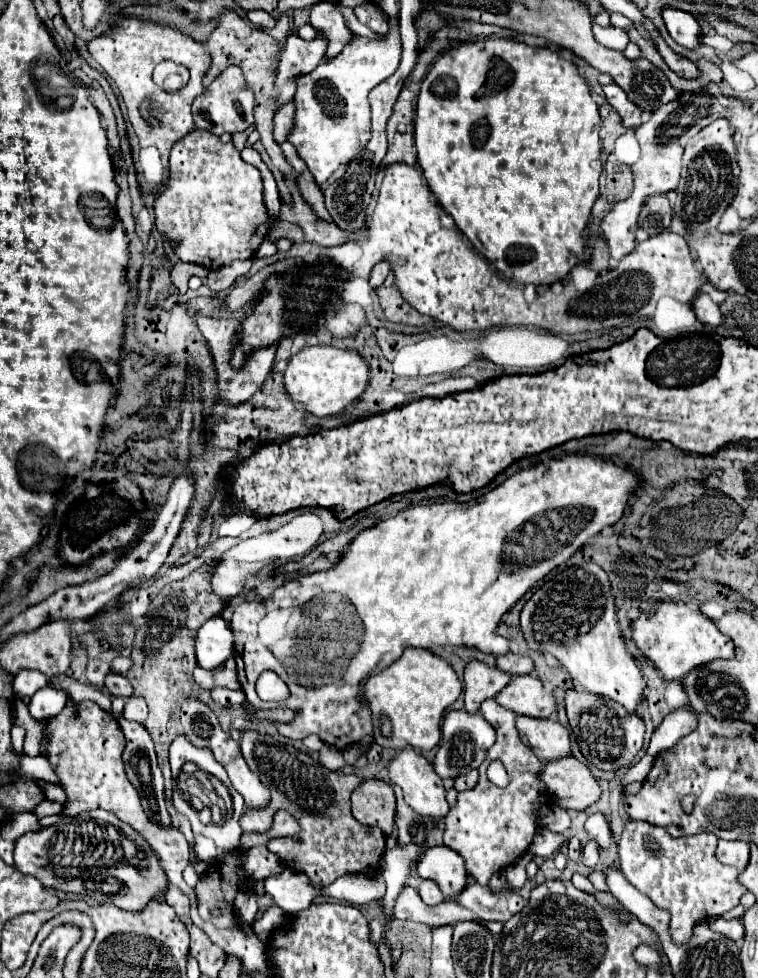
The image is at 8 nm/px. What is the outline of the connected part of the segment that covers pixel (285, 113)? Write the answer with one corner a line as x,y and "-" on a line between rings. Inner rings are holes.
285,104
281,110
275,112
275,118
273,118
273,138
281,144
287,140
287,134
289,134
289,128
293,126
293,104

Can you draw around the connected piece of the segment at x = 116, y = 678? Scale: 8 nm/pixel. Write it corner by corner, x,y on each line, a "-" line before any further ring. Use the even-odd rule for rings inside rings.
109,672
107,678
105,678
105,688
109,694
113,696
131,696
133,694
133,688
129,684
129,678
123,676
123,674
117,674
117,672

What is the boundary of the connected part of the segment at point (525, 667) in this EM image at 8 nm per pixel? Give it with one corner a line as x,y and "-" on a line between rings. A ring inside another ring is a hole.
501,654
497,656
497,666
507,672
507,674
513,674
513,676
521,676
521,674
529,674
533,670
533,662
525,656
519,656
519,654

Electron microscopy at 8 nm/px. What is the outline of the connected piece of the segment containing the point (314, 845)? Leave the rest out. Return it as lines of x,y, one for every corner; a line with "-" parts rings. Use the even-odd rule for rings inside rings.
251,728
241,732
239,748
243,752
249,770
253,770
255,776
271,792
271,802
265,808
245,810
245,814
239,820
243,830
255,830
255,832
267,830
273,814
279,808
283,808
299,822
301,832
297,836
271,838
267,848
277,856
281,856
281,860
291,870
307,874
313,884
333,882
343,874
359,874
359,872
371,874
379,870
377,866
385,850
385,834
379,828
357,824
357,820
353,820
349,804
351,792
359,786
361,778
353,774
345,776
333,772
331,780
331,772
325,770
325,766
321,766
309,754
303,754
301,750
283,744
275,736
259,734

